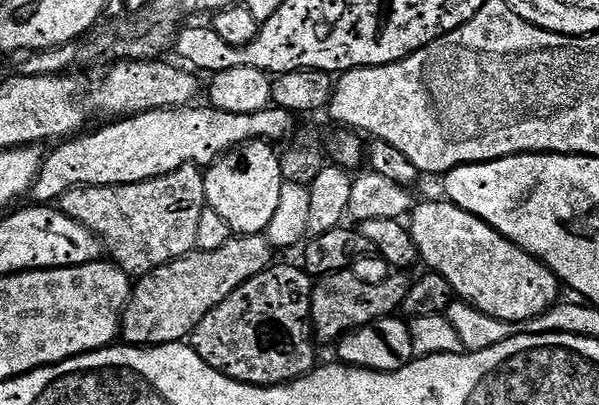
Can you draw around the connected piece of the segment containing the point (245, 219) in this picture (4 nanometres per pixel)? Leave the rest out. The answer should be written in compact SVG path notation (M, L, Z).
M252 139L248 143L239 143L231 151L224 152L204 171L204 202L207 210L212 211L229 227L233 236L264 235L274 213L278 213L278 201L282 197L284 179L280 168L280 155L271 142Z

